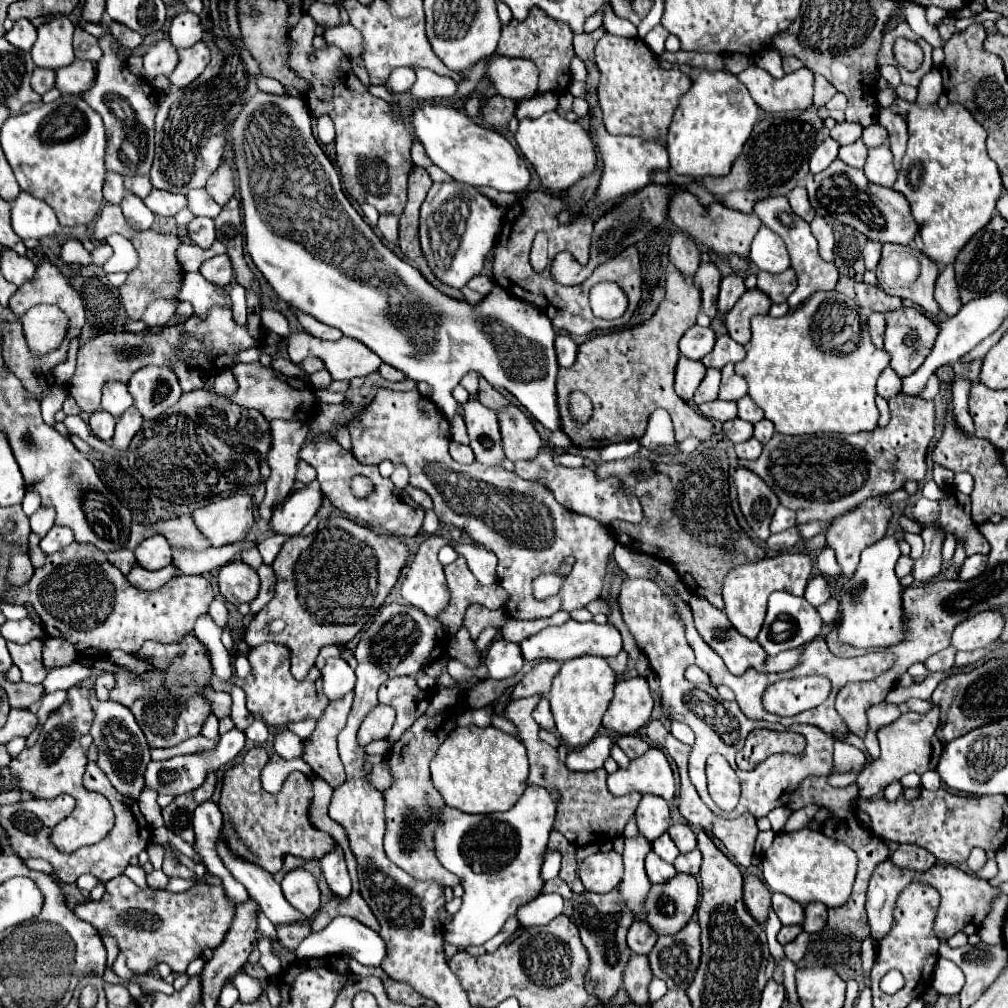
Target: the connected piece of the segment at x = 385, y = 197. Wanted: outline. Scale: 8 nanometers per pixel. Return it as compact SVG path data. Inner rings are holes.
M326 45L322 49L314 47L290 47L288 67L302 79L310 83L310 91L304 101L312 117L330 115L334 121L336 138L336 166L342 175L346 191L358 203L370 203L378 213L402 215L406 205L406 183L412 171L410 145L412 135L404 123L394 123L390 103L370 95L370 91L352 73L350 59L342 49ZM306 53L312 53L316 61L312 63Z

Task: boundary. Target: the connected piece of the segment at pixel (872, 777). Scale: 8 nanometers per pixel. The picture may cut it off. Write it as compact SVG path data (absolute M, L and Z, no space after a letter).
M932 707L932 711L926 715L916 715L910 711L910 713L904 713L900 719L896 719L894 723L882 727L878 731L878 743L880 743L882 755L878 761L868 763L866 773L860 773L860 777L858 777L858 789L860 789L862 799L876 797L890 783L902 779L906 773L914 771L914 773L922 775L924 771L936 769L940 753L942 753L942 743L934 735L934 731L940 725L938 715L940 715L938 707Z

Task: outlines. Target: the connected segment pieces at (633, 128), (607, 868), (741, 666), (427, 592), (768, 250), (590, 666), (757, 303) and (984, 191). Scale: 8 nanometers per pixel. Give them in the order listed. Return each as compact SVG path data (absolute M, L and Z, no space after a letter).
M604 33L604 37L596 45L596 65L600 69L600 85L598 85L598 99L602 109L602 121L610 135L634 135L642 139L660 137L666 141L666 131L672 119L672 109L676 109L680 97L690 89L692 81L678 69L662 69L658 67L652 51L642 39L624 39L610 33Z
M598 851L578 865L578 877L586 891L610 893L622 881L622 855L616 851Z
M692 595L690 599L690 609L694 611L694 625L696 625L696 631L700 633L700 637L722 657L724 665L732 671L732 673L744 673L748 669L756 669L756 671L762 671L762 673L780 673L780 671L790 671L798 665L800 661L800 655L804 651L804 647L796 647L796 649L790 649L790 651L782 651L774 657L768 657L766 651L762 651L760 643L758 641L750 641L750 639L742 639L742 635L738 635L738 631L734 631L734 627L730 627L730 623L726 623L726 613L716 609L714 605L710 605L706 599L698 597L698 595Z
M440 535L426 537L402 581L402 599L412 607L422 609L428 617L438 617L450 599L444 569L436 557L444 545L446 539Z
M762 227L754 241L752 241L752 251L750 251L752 263L760 271L768 273L782 273L790 267L790 255L786 251L786 245L780 235L774 235L768 227Z
M582 655L578 659L562 663L562 669L552 681L548 701L552 705L556 729L564 745L570 745L570 749L578 749L592 741L592 737L598 733L602 725L602 715L606 713L614 697L614 685L616 685L616 673L610 669L604 657Z
M752 289L752 291L746 291L742 295L742 299L732 307L732 311L726 315L726 329L728 329L728 335L746 345L750 341L750 319L754 315L766 315L770 311L770 299L758 291L758 289Z
M950 103L946 109L940 109L938 105L926 109L912 105L906 121L908 121L908 149L902 159L898 179L894 183L894 191L902 193L910 203L912 217L920 227L918 235L924 245L924 249L920 251L934 263L954 265L964 245L980 229L984 229L996 213L996 201L1004 193L998 167L994 167L992 159L986 153L986 131L982 131L982 125L962 105Z

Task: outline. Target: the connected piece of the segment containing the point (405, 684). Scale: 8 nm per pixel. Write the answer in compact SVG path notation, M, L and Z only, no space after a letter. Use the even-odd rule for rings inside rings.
M396 677L386 681L378 691L378 701L396 709L396 723L390 731L390 739L394 741L398 741L400 735L422 715L420 691L414 677Z

